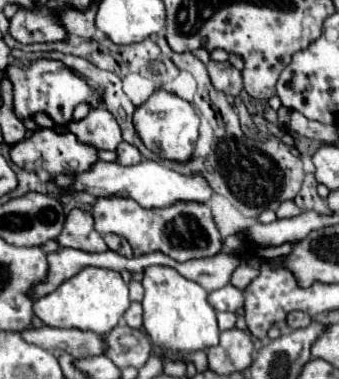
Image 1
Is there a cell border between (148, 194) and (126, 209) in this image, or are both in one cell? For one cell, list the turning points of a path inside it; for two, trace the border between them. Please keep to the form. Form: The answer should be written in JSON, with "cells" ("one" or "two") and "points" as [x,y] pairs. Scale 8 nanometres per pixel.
{"cells":"two","points":[[96,198],[110,196],[128,197],[145,209],[162,209],[171,207],[171,205],[181,201],[206,203]]}

